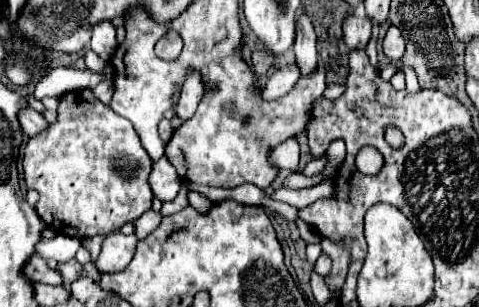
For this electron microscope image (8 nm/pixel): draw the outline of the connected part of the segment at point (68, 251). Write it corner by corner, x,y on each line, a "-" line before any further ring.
56,235
54,239
38,243
38,255
42,255
44,259
52,257
58,263
66,263
74,259
78,247
80,247
80,239
68,237
68,235

